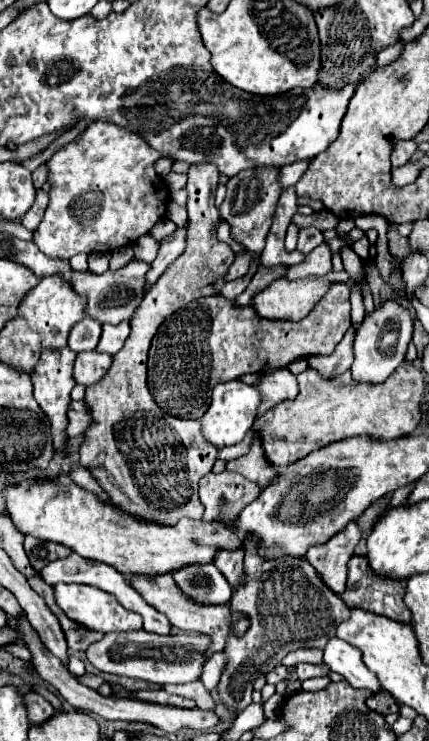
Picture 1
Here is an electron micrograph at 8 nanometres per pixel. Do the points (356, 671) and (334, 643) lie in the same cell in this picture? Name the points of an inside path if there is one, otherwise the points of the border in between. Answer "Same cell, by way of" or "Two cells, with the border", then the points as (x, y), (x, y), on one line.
Same cell, by way of (348, 650)

